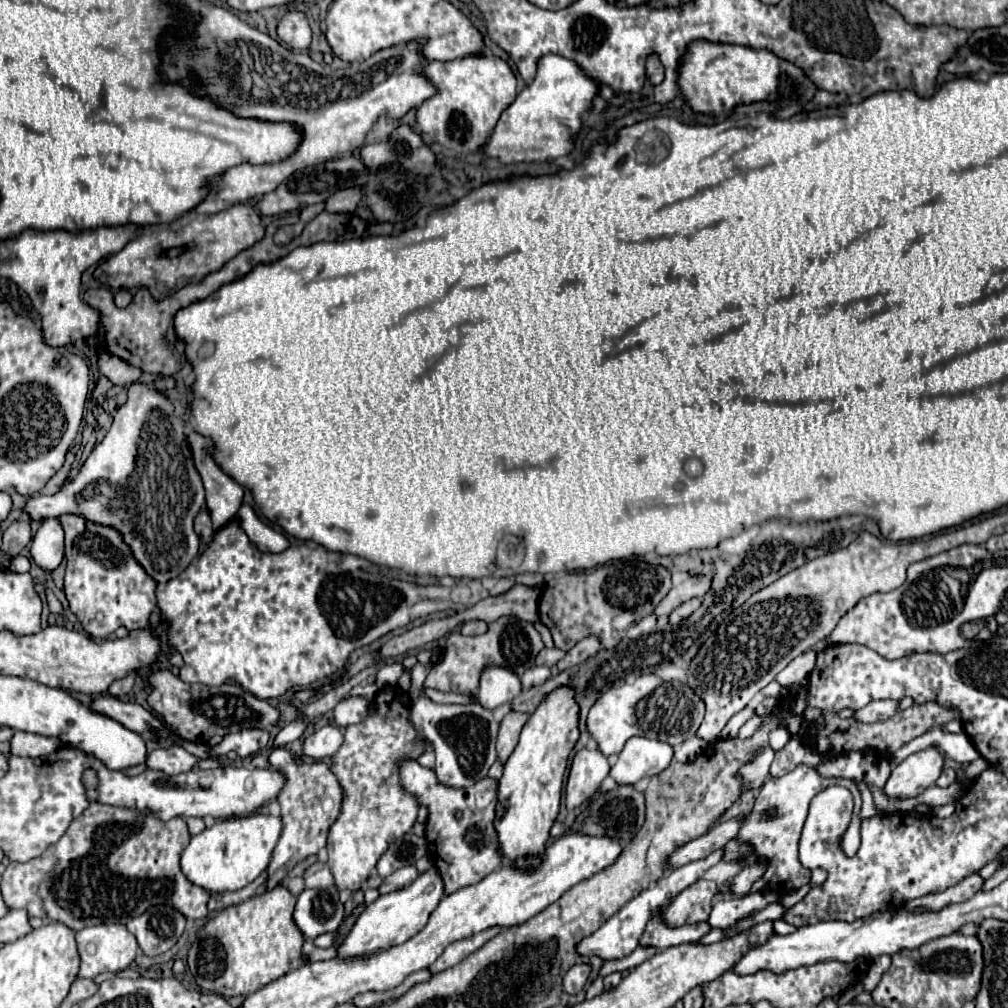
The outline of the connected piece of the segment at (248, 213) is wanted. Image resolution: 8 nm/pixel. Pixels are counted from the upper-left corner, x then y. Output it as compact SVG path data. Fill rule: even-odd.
M239 203L203 221L191 221L181 229L167 229L167 231L153 229L151 233L135 241L129 241L119 253L111 255L101 267L95 269L95 277L101 283L107 283L113 293L117 293L119 289L149 287L153 283L161 283L167 289L175 289L179 279L185 279L189 283L199 283L209 273L219 271L227 261L237 257L241 251L259 243L263 237L265 237L265 227L261 223L259 211L255 211L247 203ZM177 245L185 245L189 251L185 251L175 259L161 255L163 249Z

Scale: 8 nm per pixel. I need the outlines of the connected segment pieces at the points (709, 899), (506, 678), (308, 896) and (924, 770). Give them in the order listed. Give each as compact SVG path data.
M699 879L691 889L685 889L679 893L673 903L665 909L663 919L671 927L687 925L687 923L701 923L707 921L713 901L715 901L717 885L715 881L705 881Z
M489 665L481 675L479 687L479 703L487 709L495 709L503 703L509 703L521 691L519 677L509 669Z
M335 885L329 889L305 889L297 897L293 919L301 933L309 939L337 931L343 917L345 909Z
M935 745L909 755L893 769L885 785L885 793L889 797L915 797L923 793L927 787L935 785L943 771L943 761L943 753L939 753Z

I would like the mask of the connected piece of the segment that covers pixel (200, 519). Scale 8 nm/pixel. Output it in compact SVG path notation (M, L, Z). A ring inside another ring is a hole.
M201 509L201 511L197 513L197 517L195 517L195 529L197 529L197 531L205 531L205 537L211 539L213 529L211 529L211 519L209 519L207 509Z

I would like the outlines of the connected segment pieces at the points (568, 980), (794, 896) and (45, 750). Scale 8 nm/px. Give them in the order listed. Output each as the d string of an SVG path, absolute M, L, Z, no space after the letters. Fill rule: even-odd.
M587 963L573 965L563 977L563 991L567 995L577 995L579 991L583 991L583 987L589 979L589 973L591 973L591 965L587 965Z
M807 883L803 889L797 889L797 891L791 891L791 893L783 895L783 899L781 899L781 905L787 905L787 907L791 907L791 905L799 903L799 901L805 897L805 893L809 893L811 889L813 889L813 887L811 887L811 883Z
M15 731L11 739L11 753L21 757L45 757L61 747L59 737L45 737L25 731Z

